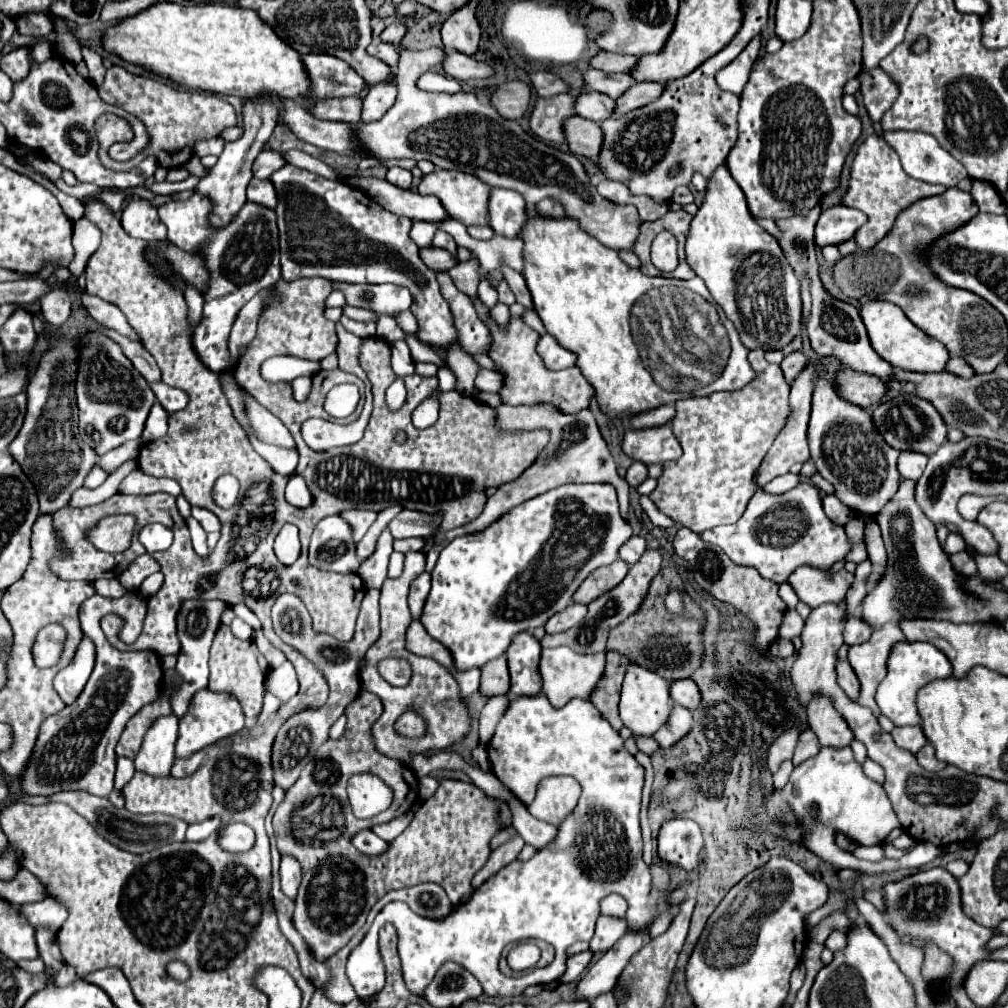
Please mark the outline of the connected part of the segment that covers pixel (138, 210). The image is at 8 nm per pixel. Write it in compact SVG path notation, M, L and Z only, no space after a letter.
M135 199L129 203L129 207L123 211L121 217L123 229L143 241L163 241L167 239L167 229L157 217L157 209L151 209L143 199Z

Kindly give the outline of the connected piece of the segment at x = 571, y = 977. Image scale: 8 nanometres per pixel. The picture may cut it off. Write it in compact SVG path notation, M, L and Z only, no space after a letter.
M587 949L583 953L579 953L577 957L571 957L567 959L567 971L565 975L561 977L561 983L571 983L571 981L577 981L581 977L581 973L587 969L589 961L593 959L593 951Z

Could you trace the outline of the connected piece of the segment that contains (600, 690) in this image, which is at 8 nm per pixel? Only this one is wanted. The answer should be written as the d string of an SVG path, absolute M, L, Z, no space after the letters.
M607 653L607 665L603 671L603 677L597 681L593 693L591 693L591 703L599 709L599 713L609 721L613 729L621 729L623 723L619 719L617 703L619 703L619 689L623 681L623 665L627 667L627 659L619 653Z

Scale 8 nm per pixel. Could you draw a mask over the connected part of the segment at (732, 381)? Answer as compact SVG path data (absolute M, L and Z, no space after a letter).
M731 341L731 357L727 361L725 371L715 383L699 389L697 396L708 396L719 391L737 391L745 387L751 379L753 379L753 369L747 361L747 347L743 347L741 341Z

